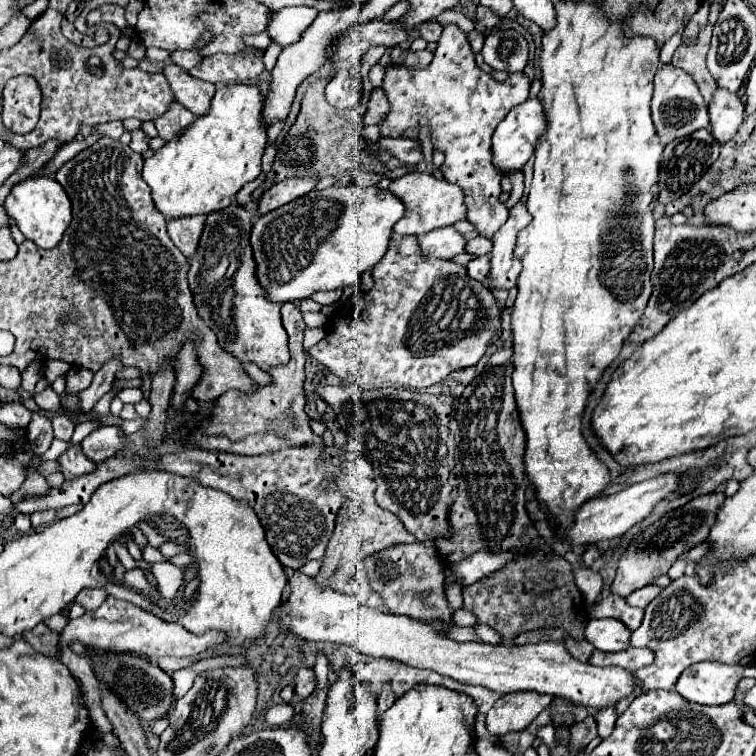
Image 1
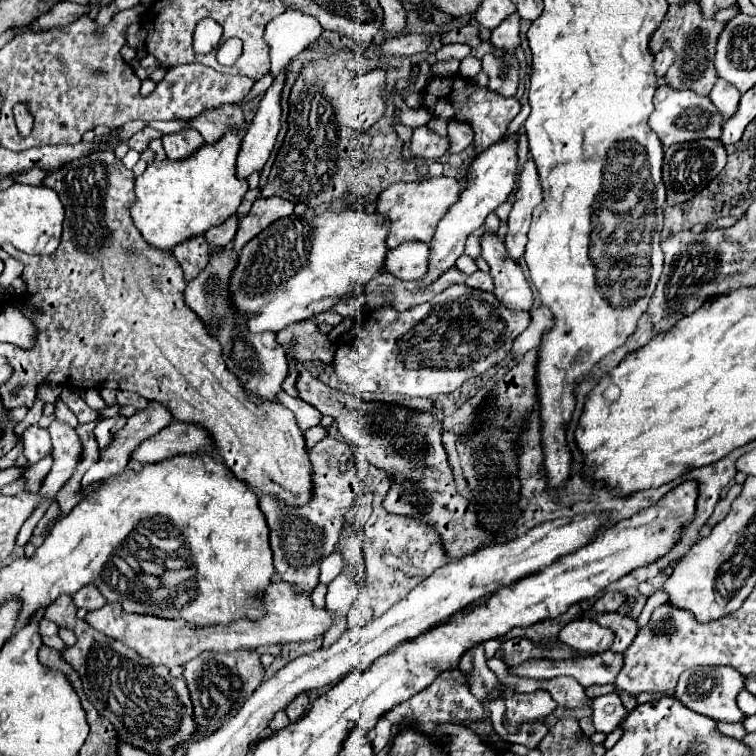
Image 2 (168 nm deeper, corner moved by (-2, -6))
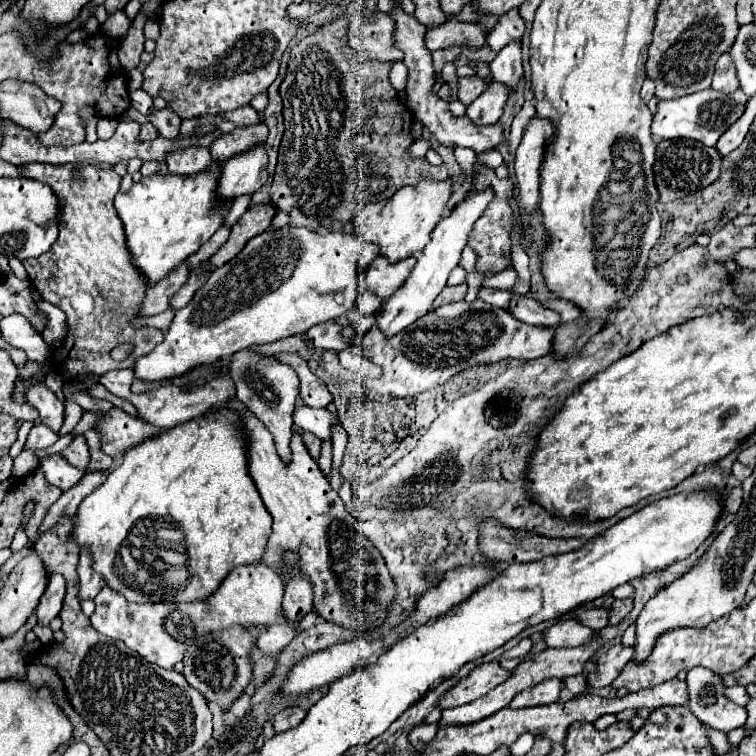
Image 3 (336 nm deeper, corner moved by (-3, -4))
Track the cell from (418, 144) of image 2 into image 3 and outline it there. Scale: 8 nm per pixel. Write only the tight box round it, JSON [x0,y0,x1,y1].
[390,1,502,153]

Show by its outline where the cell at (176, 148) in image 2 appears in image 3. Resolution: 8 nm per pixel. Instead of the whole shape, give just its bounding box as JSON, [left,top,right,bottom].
[166,147,212,175]

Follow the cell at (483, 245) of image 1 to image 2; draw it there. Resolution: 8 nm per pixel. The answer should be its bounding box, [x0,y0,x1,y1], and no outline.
[455,255,477,275]

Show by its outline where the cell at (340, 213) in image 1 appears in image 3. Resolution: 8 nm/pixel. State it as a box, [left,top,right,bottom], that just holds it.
[134,225,378,381]

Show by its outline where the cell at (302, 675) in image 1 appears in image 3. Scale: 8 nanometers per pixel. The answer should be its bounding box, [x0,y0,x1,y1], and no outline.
[272,705,306,733]

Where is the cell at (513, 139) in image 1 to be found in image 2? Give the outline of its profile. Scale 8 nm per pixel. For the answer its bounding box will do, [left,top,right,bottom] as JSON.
[421,135,517,289]

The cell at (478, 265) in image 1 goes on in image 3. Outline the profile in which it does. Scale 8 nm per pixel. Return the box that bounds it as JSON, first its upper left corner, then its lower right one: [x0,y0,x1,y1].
[478,287,510,307]

